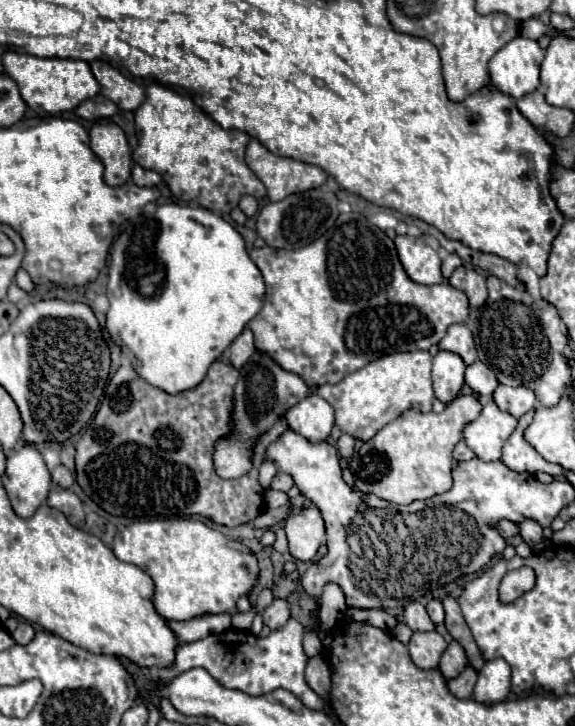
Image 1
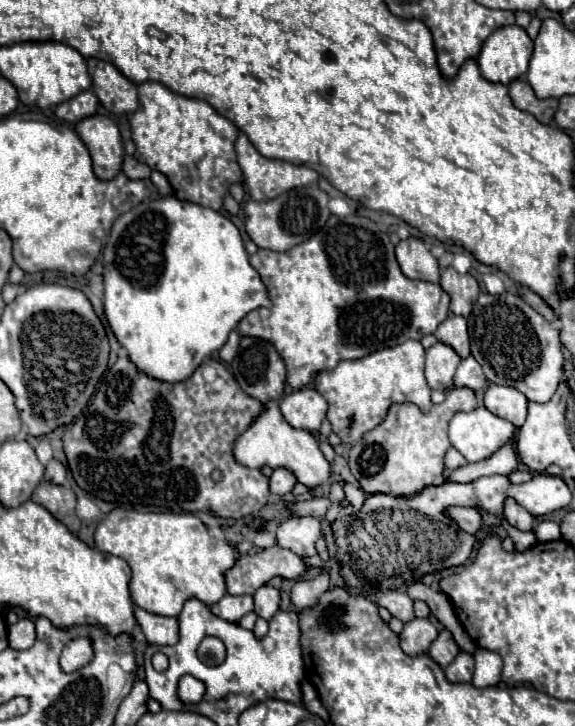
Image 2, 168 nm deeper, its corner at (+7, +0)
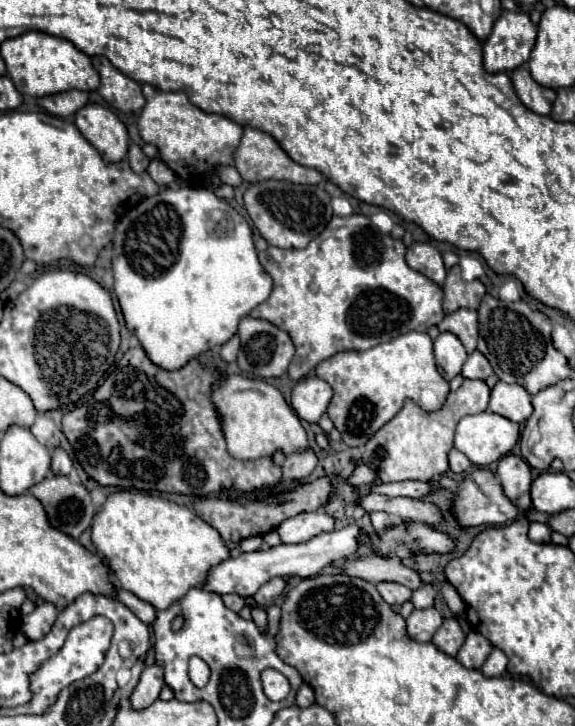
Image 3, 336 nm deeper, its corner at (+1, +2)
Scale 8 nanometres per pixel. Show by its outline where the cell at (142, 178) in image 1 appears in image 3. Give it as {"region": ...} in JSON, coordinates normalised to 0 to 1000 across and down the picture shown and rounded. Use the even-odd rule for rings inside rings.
{"region":[[[228,198],[228,201],[224,201],[221,218],[224,218],[224,226],[228,226],[231,237],[238,237],[238,240],[252,237],[252,231],[259,229],[259,218],[249,212],[245,201],[238,201],[238,198]]]}

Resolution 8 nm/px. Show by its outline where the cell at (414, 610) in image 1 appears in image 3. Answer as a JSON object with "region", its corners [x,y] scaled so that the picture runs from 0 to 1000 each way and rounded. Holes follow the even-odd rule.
{"region":[[[659,802],[656,813],[659,813],[663,824],[680,835],[683,832],[701,832],[704,826],[715,824],[715,813],[701,804],[690,804],[690,802]]]}

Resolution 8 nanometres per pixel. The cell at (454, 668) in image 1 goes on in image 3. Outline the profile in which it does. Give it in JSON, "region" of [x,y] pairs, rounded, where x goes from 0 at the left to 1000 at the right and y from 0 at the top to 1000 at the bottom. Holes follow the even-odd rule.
{"region":[[[791,848],[774,851],[767,865],[753,876],[753,887],[763,895],[770,895],[774,901],[781,901],[781,904],[795,901],[795,895],[805,890],[805,882],[809,882],[809,871],[802,868],[802,862],[798,862]]]}

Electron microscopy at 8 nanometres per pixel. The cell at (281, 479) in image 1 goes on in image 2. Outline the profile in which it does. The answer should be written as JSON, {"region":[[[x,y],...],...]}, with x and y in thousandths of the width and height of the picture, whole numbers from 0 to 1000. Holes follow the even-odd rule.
{"region":[[[496,645],[475,647],[475,656],[468,658],[468,669],[471,669],[471,678],[475,678],[478,683],[489,683],[489,680],[506,678],[513,667],[517,667],[513,656],[510,656],[503,647],[496,647]]]}

